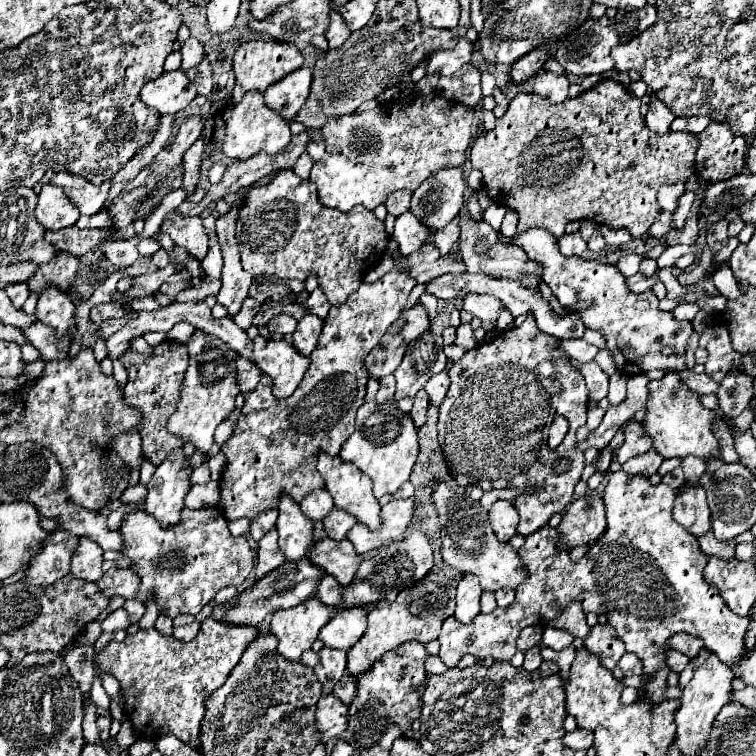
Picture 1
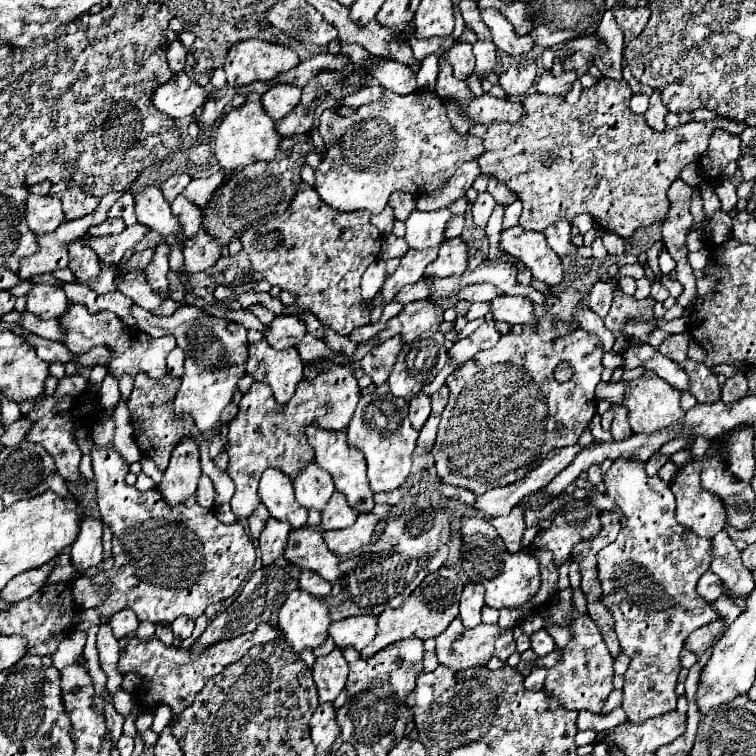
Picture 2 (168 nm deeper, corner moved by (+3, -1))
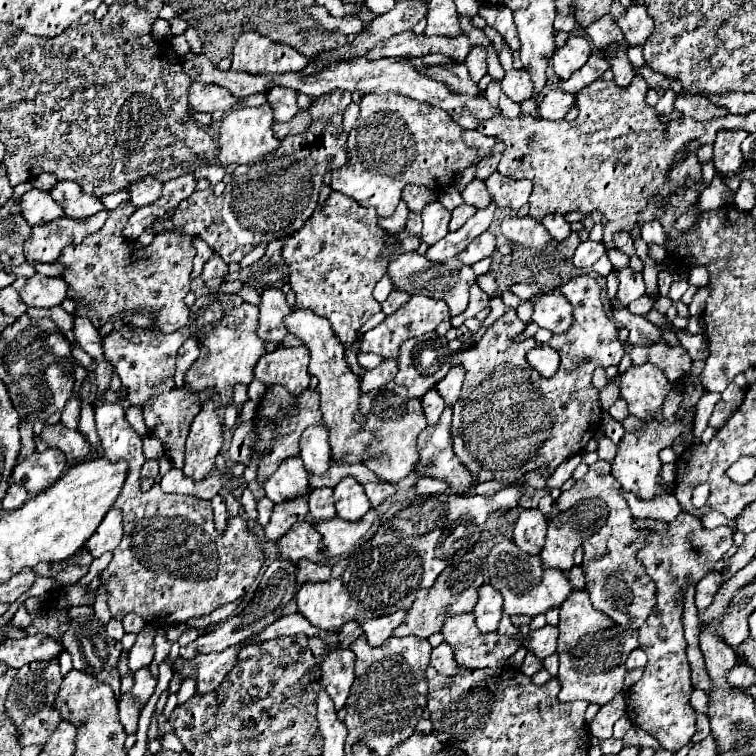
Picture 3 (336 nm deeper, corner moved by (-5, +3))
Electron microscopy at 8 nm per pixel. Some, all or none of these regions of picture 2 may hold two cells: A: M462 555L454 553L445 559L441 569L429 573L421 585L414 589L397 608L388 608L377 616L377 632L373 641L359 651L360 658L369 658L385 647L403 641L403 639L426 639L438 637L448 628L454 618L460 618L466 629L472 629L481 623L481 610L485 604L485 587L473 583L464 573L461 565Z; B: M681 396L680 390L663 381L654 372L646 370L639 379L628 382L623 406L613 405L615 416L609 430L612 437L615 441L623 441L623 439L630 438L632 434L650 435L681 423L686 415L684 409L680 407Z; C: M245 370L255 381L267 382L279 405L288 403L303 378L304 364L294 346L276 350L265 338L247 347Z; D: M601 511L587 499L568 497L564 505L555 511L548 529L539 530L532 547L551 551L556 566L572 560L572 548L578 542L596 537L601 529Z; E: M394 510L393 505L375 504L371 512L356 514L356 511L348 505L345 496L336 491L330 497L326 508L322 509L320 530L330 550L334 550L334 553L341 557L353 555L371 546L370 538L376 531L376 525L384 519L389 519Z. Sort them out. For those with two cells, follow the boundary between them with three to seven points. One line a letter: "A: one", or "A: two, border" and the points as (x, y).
A: two, border (470, 582), (461, 590), (458, 599), (458, 616)
B: two, border (623, 406), (627, 411), (628, 424), (633, 433)
C: one
D: one
E: two, border (358, 514), (351, 525), (323, 532)

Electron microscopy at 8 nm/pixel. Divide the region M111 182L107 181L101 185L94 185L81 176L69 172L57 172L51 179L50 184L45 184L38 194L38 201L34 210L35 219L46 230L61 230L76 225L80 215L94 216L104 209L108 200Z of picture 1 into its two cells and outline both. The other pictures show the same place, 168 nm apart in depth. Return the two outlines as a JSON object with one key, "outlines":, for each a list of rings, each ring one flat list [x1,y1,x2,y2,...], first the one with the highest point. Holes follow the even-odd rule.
{"outlines":[[[64,171,55,173,51,183,62,189,80,215,87,216,94,216,104,209,111,187,110,181,94,185,81,176]],[[53,183,41,188,34,214,42,227,53,231,76,225,80,218,80,212,70,203,69,197]]]}

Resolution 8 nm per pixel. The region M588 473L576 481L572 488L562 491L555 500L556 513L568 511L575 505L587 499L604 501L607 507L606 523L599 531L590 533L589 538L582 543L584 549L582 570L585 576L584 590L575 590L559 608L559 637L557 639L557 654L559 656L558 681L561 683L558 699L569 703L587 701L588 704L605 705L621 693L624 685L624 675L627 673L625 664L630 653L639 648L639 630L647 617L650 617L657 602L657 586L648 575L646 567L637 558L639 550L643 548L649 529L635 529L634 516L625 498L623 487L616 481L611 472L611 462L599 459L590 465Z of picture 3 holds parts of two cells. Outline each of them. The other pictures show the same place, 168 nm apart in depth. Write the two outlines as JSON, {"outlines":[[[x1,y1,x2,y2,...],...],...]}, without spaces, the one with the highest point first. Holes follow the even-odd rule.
{"outlines":[[[599,459,594,465,590,465,587,472,572,488,560,493,555,500,554,509,556,513,562,513,587,499,604,501,607,507,606,523,599,531,590,533,589,538,582,543,584,561,581,567,585,576,584,590,587,591,594,609,613,619,615,624,623,629,640,630,657,602,657,586,648,575,646,567,637,558,651,531,634,528,635,518,632,516,628,499,623,494,623,487,612,475,611,462]],[[575,590,566,598,559,608,557,629,557,678,561,683,559,701,569,703,581,700,601,706,612,701,623,690,627,658,634,649,639,648,639,629,623,629,613,619,594,609,585,590]]]}

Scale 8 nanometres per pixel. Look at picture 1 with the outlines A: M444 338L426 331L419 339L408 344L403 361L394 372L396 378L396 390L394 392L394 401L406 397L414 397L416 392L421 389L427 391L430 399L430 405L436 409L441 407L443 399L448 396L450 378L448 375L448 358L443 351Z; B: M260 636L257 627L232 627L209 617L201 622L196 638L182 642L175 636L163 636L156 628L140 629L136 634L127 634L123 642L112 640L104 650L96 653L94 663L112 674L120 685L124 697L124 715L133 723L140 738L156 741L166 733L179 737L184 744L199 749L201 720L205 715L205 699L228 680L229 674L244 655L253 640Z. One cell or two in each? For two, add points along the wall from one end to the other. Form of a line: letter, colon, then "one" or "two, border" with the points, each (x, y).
A: two, border (446, 368), (434, 374), (424, 384), (424, 388)
B: one

